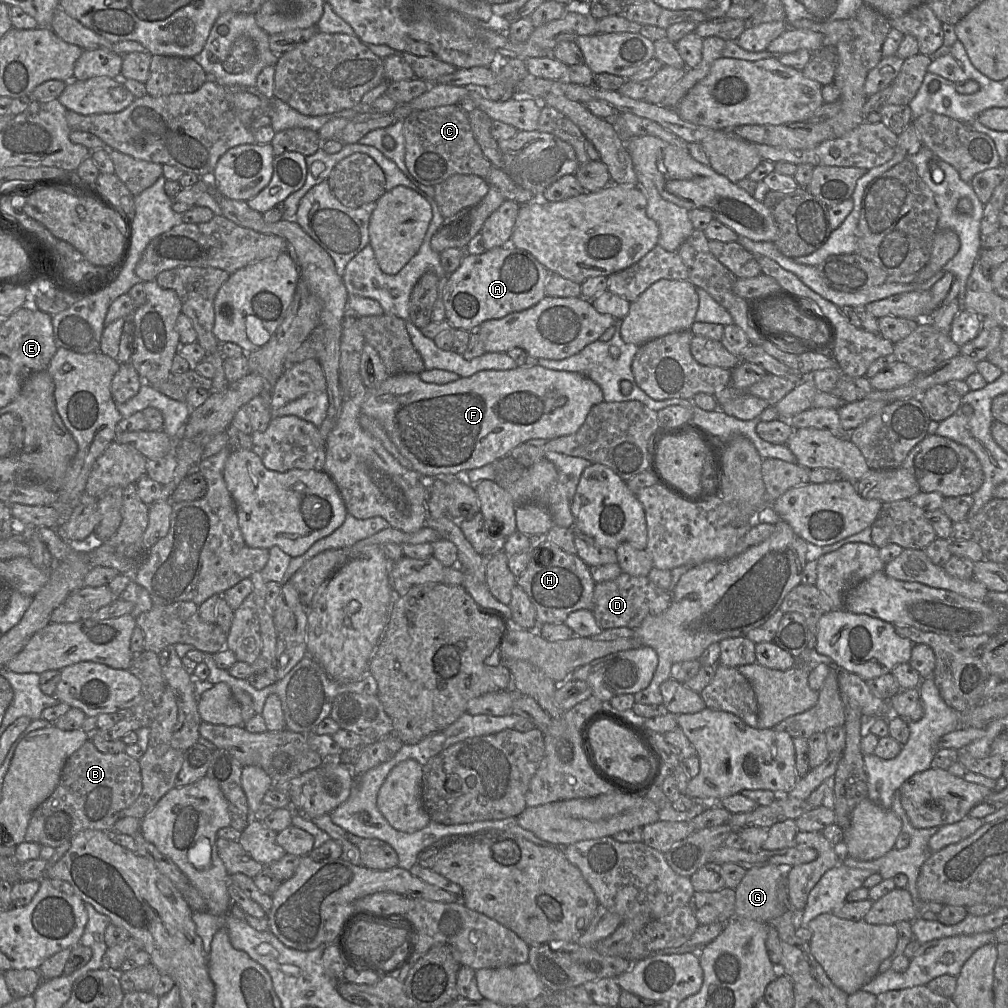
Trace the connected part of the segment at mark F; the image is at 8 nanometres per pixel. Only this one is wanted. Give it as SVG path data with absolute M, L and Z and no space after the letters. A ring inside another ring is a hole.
M537 364L531 367L518 366L509 370L483 370L470 377L460 377L458 380L447 384L426 383L417 374L390 375L377 388L367 391L361 411L363 415L367 415L380 423L400 453L412 463L412 470L418 473L423 479L434 479L454 478L461 471L468 471L493 464L499 458L509 455L512 449L530 439L551 440L560 436L573 434L584 423L590 409L602 401L604 401L602 390L591 379L576 372L552 370Z

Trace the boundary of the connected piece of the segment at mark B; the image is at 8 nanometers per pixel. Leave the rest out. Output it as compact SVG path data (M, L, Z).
M88 740L68 757L57 787L33 811L25 834L25 841L57 848L65 843L70 843L74 836L84 830L111 832L114 824L120 819L121 812L137 800L141 791L142 775L138 760L125 752L102 753L93 745L91 740Z

